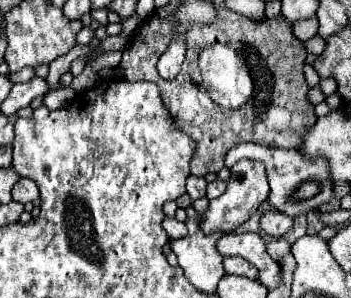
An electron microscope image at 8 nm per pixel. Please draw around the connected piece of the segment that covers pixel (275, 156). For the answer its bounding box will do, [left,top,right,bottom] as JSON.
[226,144,332,216]

